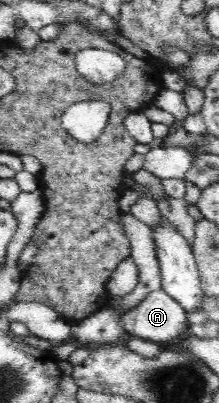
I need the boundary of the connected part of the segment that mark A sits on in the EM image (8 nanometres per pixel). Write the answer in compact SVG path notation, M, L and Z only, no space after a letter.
M162 288L149 293L137 307L122 314L120 324L131 337L163 347L171 346L190 325L185 309Z

